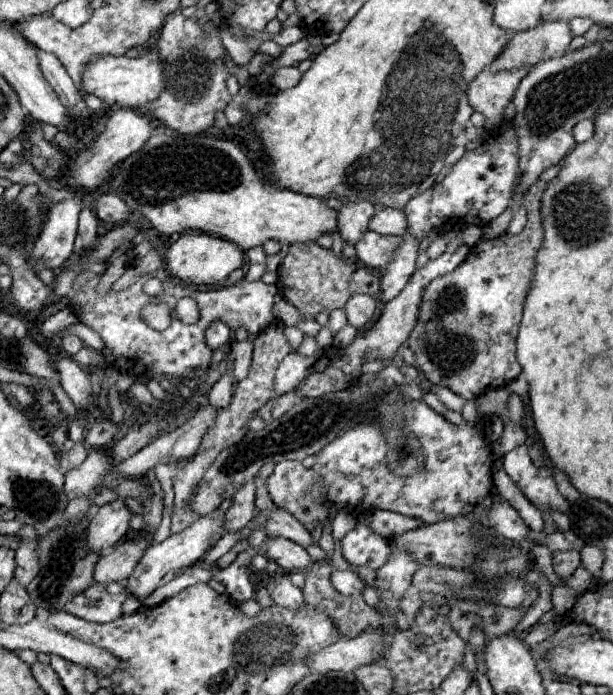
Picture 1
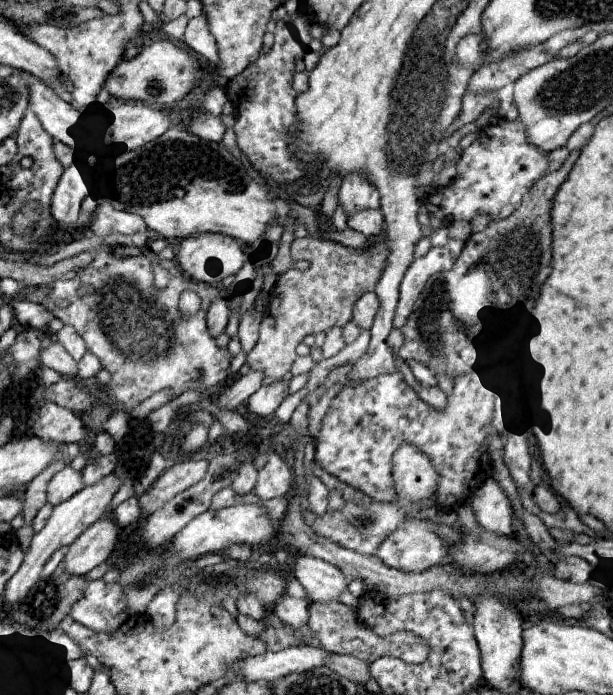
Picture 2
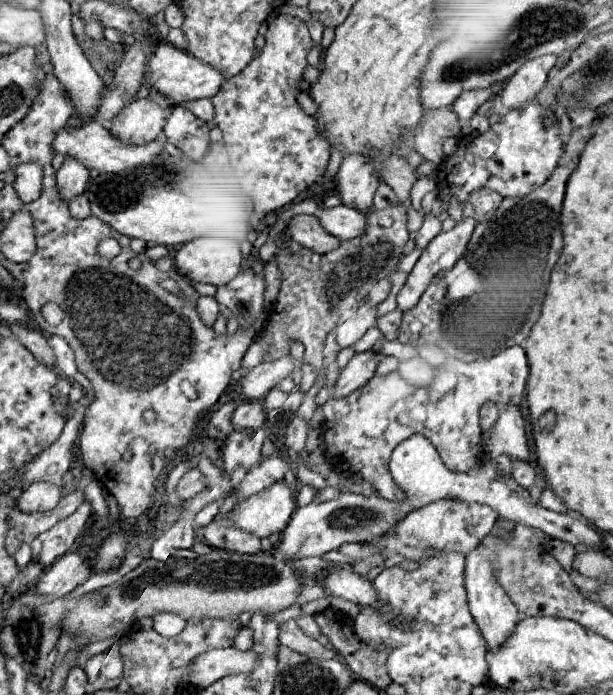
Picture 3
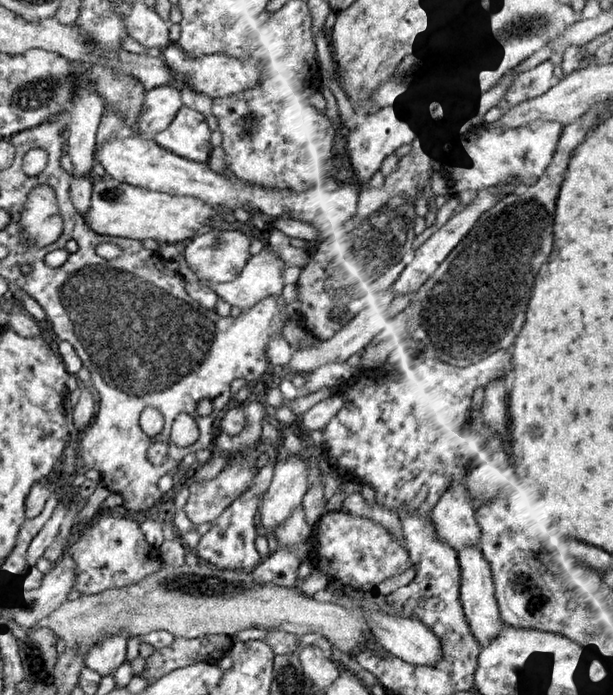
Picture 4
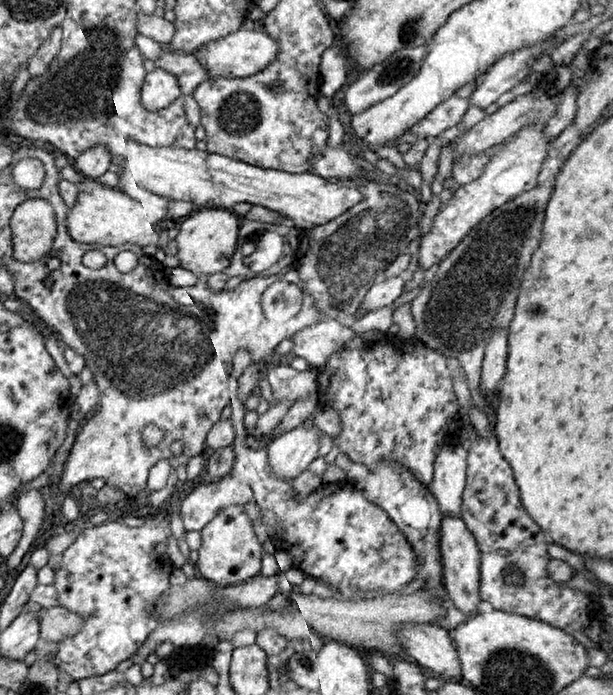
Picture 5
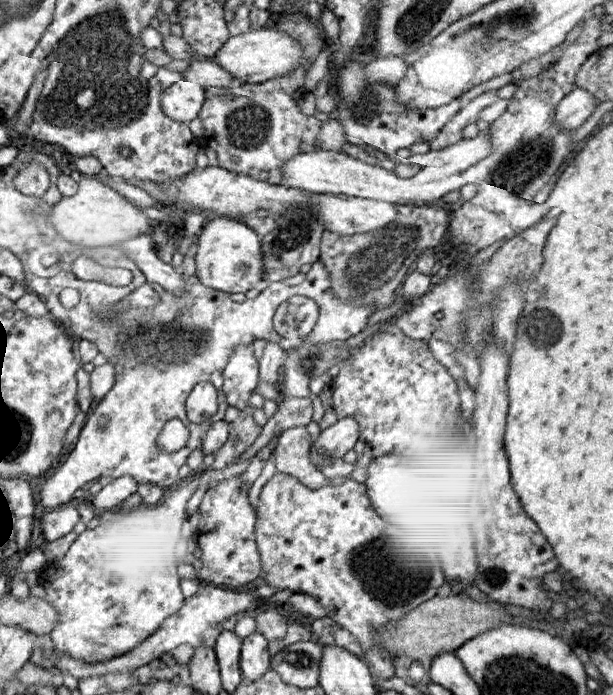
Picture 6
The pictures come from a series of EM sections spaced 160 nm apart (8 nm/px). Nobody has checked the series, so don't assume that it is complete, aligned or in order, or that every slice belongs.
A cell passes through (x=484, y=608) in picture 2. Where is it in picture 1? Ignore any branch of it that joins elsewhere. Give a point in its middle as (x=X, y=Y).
(x=521, y=690)

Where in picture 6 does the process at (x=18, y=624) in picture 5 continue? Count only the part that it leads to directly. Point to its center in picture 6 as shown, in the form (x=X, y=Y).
(x=8, y=648)

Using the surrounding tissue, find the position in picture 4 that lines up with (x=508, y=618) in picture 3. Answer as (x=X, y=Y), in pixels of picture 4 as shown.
(x=506, y=629)

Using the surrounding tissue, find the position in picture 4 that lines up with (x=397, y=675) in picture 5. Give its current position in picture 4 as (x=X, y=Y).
(x=403, y=688)

